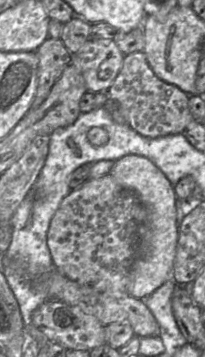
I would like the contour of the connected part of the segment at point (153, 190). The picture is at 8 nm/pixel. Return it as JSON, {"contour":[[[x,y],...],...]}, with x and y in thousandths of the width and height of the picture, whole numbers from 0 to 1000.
{"contour":[[[615,434],[576,445],[532,487],[580,518],[654,541],[707,585],[707,619],[668,675],[668,714],[639,748],[629,815],[634,829],[707,838],[839,776],[873,664],[863,552],[805,487],[702,437]]]}

